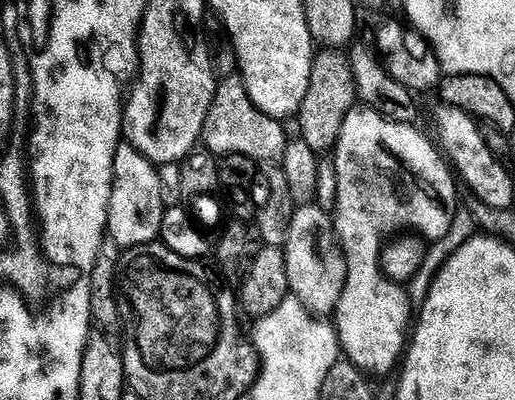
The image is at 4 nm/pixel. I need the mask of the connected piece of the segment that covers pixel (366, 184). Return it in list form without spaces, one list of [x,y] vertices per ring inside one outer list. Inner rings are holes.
[[[356,107],[344,119],[344,127],[332,153],[338,180],[338,198],[332,210],[332,224],[338,235],[338,242],[342,244],[342,255],[346,258],[346,282],[333,311],[332,324],[345,360],[351,361],[363,373],[375,378],[386,377],[394,368],[394,372],[399,368],[408,345],[408,330],[412,325],[409,292],[399,282],[388,280],[382,273],[382,246],[395,235],[418,231],[414,229],[428,224],[430,217],[449,219],[460,211],[459,186],[451,166],[440,152],[439,146],[414,128],[418,127],[389,121],[374,109]]]

